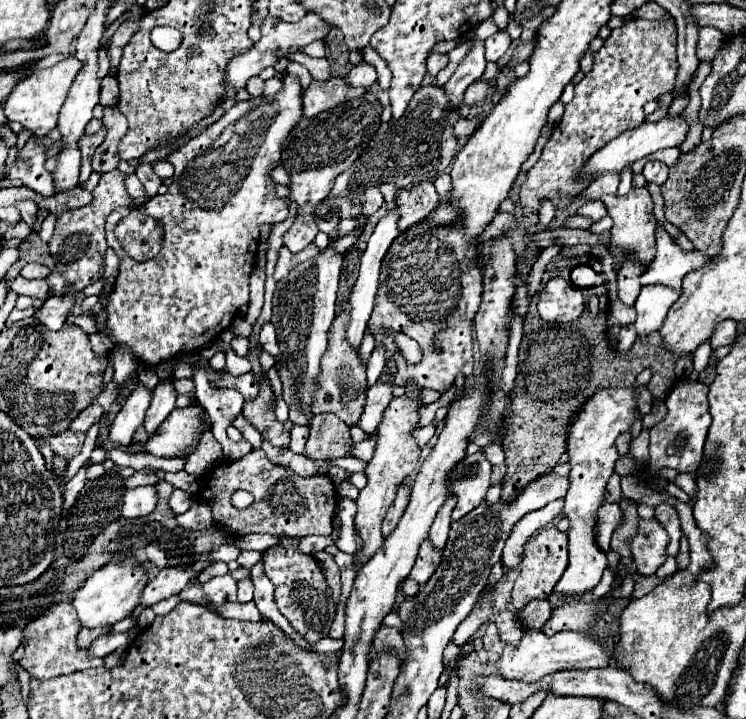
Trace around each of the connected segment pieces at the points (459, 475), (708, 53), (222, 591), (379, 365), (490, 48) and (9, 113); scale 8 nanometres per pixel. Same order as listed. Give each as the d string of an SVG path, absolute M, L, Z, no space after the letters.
M483 452L467 456L451 474L451 494L459 498L453 520L459 520L473 508L481 504L489 486L491 486L491 470L493 466L485 458Z
M701 28L699 30L699 44L697 44L697 58L701 62L711 62L717 54L717 50L723 46L725 36L717 28Z
M231 574L211 578L209 582L203 584L203 590L213 606L221 606L225 602L237 602L237 582L231 578Z
M381 345L375 346L367 364L367 385L371 387L379 379L385 366L384 348Z
M495 32L491 38L485 40L485 58L487 62L497 62L507 48L511 46L511 38L507 32Z
M67 58L51 68L37 70L31 76L27 76L25 80L21 80L13 88L9 100L3 106L7 120L19 122L23 128L31 130L35 136L47 136L57 126L59 110L61 110L61 106L69 94L69 88L71 88L79 70L81 70L81 62L77 58Z

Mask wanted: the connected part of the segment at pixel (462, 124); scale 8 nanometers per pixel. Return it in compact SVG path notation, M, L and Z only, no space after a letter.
M477 116L477 118L473 118L473 120L467 120L467 118L461 118L457 124L455 124L455 136L457 138L461 138L461 136L471 136L475 130L477 130L477 126L479 126L479 118L481 116Z

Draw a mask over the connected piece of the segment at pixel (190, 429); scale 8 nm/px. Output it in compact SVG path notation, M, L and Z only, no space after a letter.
M199 406L175 408L171 412L171 418L167 418L167 422L159 426L159 434L155 434L155 438L149 438L139 448L139 452L167 458L189 454L199 444L199 438L207 430L207 426L209 418Z

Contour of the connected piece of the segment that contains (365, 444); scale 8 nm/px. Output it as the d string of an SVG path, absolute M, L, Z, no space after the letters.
M373 434L369 440L363 440L359 444L353 444L351 446L351 456L353 458L359 458L363 462L369 462L371 456L373 456L373 452L375 452L375 442L377 442L377 436Z

